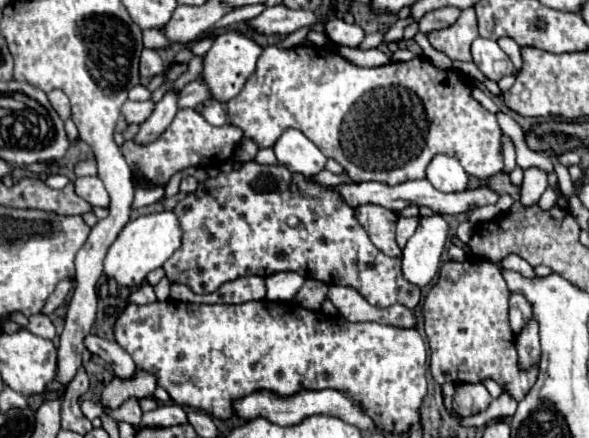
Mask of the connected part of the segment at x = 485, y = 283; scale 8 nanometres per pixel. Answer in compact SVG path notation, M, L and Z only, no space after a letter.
M467 257L465 261L445 261L437 283L431 287L423 301L423 319L425 319L425 333L431 349L431 375L437 385L445 383L481 383L485 379L497 381L515 401L521 401L527 391L535 385L539 365L531 365L529 369L521 369L519 355L515 349L515 333L511 331L509 317L509 289L505 279L501 277L499 265L493 265L487 259Z

